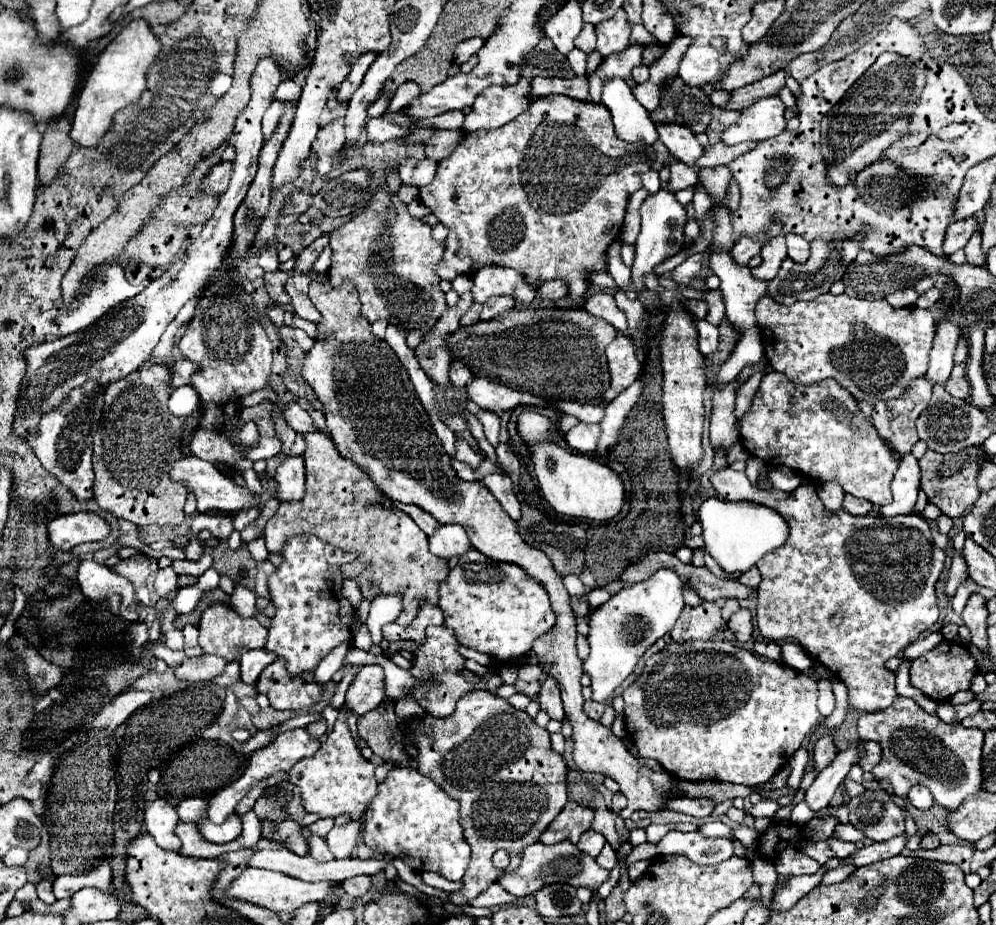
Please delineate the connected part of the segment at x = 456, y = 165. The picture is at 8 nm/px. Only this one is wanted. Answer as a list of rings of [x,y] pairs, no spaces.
[[[566,95],[538,97],[532,101],[528,111],[518,115],[512,123],[506,123],[504,127],[498,127],[498,129],[488,129],[488,131],[480,129],[474,133],[466,133],[464,139],[454,149],[454,153],[438,163],[432,183],[420,187],[422,203],[426,207],[430,207],[432,213],[440,219],[440,223],[444,223],[450,229],[450,235],[444,245],[444,257],[436,265],[434,271],[440,275],[441,280],[452,281],[460,273],[478,271],[480,267],[486,267],[486,265],[512,267],[512,269],[518,269],[520,273],[524,273],[530,281],[538,281],[538,283],[546,283],[550,279],[566,279],[568,287],[570,287],[568,295],[572,297],[574,303],[580,303],[586,297],[586,289],[588,289],[584,275],[588,275],[588,271],[606,271],[606,249],[610,247],[610,243],[614,243],[618,239],[618,235],[622,231],[626,201],[634,191],[638,191],[642,187],[640,175],[652,167],[654,159],[656,159],[656,153],[652,151],[650,145],[644,147],[642,143],[640,145],[624,143],[622,139],[616,137],[614,127],[612,127],[612,117],[608,115],[608,109],[604,105],[576,101]]]

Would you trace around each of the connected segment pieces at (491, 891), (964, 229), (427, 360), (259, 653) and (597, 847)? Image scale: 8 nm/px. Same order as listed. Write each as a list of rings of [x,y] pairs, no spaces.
[[[492,883],[484,893],[480,893],[468,903],[472,903],[472,907],[504,907],[514,901],[516,901],[514,895],[508,895],[508,891],[504,891],[498,883]]]
[[[974,217],[972,219],[964,219],[960,223],[952,223],[948,227],[948,235],[944,239],[944,247],[942,247],[944,249],[944,255],[952,255],[954,251],[964,249],[966,243],[970,241],[970,237],[976,231],[980,231],[980,225],[978,225],[978,221]]]
[[[472,293],[460,295],[460,301],[454,307],[448,307],[444,315],[434,323],[434,327],[428,331],[426,337],[422,337],[420,345],[416,347],[416,357],[420,361],[420,367],[430,375],[434,381],[440,381],[440,385],[448,385],[451,357],[448,346],[448,335],[452,335],[458,325],[460,317],[468,311],[472,305]]]
[[[262,649],[246,651],[240,659],[240,681],[254,685],[258,675],[262,673],[262,669],[268,667],[272,661],[276,661],[276,655],[268,655]]]
[[[588,829],[588,831],[580,837],[580,841],[576,843],[576,847],[578,847],[582,853],[590,855],[590,857],[598,857],[604,845],[606,845],[606,839],[604,839],[600,833],[592,831],[592,829]]]

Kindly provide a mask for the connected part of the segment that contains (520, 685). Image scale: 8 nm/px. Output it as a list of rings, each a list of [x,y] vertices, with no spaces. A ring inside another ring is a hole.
[[[518,679],[518,681],[514,683],[514,687],[516,687],[520,693],[524,693],[524,695],[538,695],[538,691],[540,691],[542,683],[540,683],[540,681],[532,681],[532,683],[526,683],[526,681]]]

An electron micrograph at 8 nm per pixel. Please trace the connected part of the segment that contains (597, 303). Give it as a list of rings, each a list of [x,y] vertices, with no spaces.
[[[608,291],[592,293],[592,295],[586,297],[586,301],[584,301],[584,309],[586,309],[590,315],[608,321],[616,331],[626,333],[628,327],[626,327],[624,313],[616,307],[616,303],[614,303],[614,295],[612,295],[612,293],[608,293]]]

